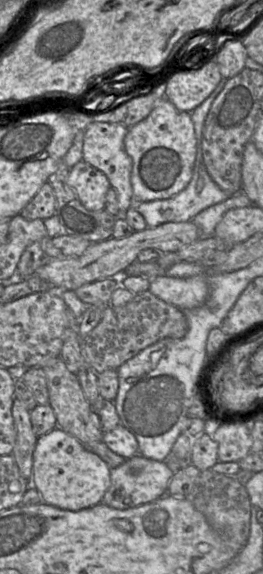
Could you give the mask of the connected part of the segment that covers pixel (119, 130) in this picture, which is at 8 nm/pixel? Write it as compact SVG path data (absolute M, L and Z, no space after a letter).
M93 122L84 132L82 149L82 161L105 174L111 187L116 190L121 214L124 214L134 203L131 185L132 159L124 148L124 138L128 128L130 127L118 123Z

